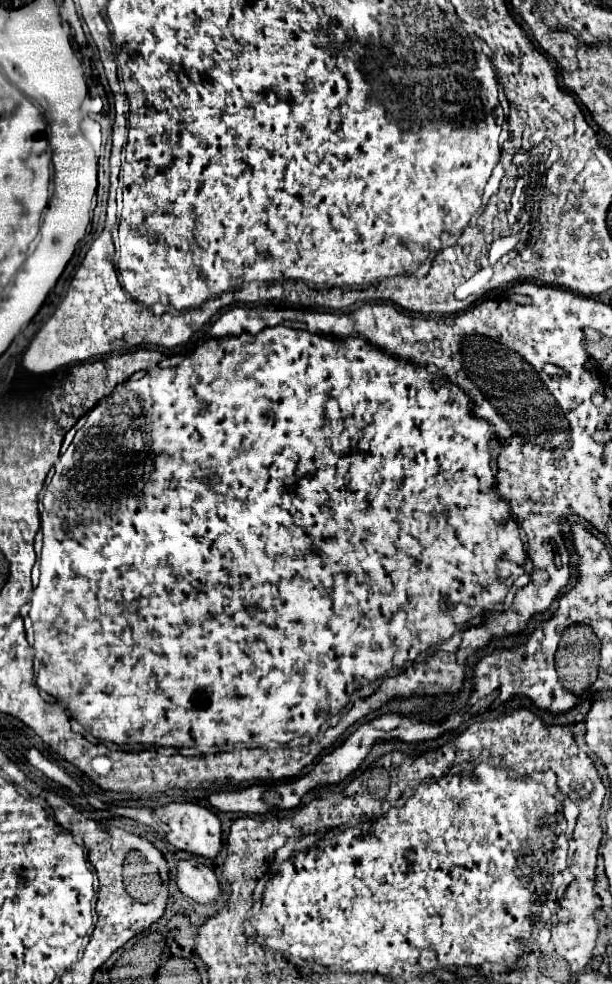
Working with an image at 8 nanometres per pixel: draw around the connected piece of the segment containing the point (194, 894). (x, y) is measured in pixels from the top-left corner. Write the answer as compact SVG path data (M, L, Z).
M183 859L177 863L175 883L181 893L199 903L213 903L221 893L213 869L195 859Z

